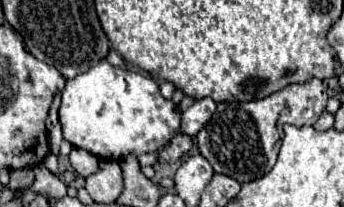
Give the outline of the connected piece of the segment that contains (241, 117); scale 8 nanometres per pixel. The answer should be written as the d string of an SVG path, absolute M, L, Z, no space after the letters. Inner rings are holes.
M311 78L305 84L289 84L263 100L221 102L207 126L197 134L199 152L213 166L215 174L225 174L241 184L263 178L277 160L283 124L293 124L297 128L313 126L325 104L327 90L319 78Z

